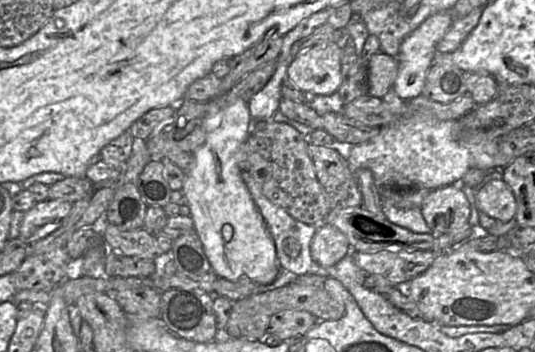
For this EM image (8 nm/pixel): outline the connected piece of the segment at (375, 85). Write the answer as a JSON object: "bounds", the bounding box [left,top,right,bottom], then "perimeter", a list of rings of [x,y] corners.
{"bounds":[367,52,399,98],"perimeter":[[[378,52],[370,58],[367,68],[367,94],[376,98],[384,97],[393,88],[398,75],[399,62],[397,57]]]}

